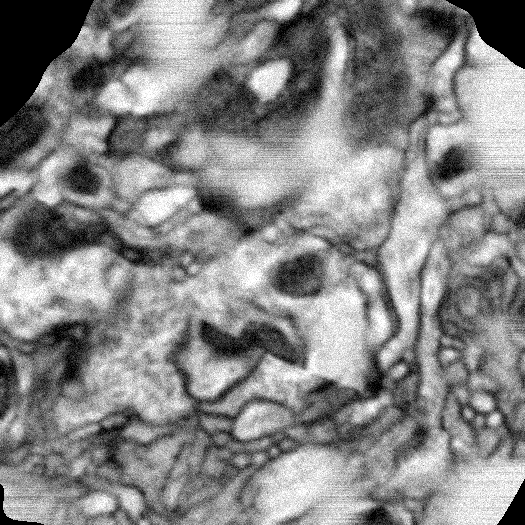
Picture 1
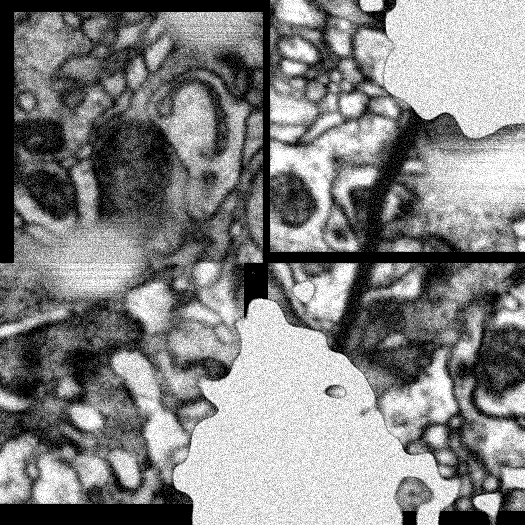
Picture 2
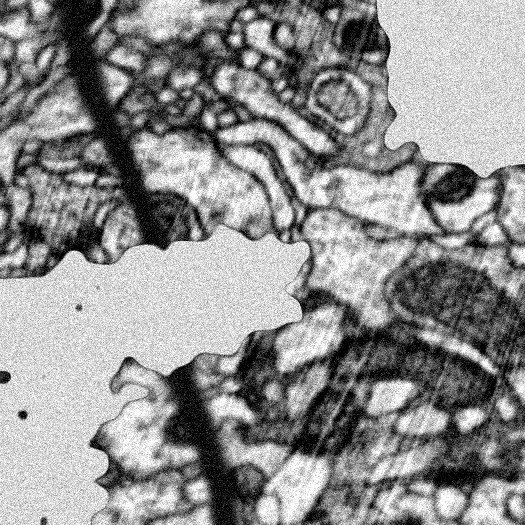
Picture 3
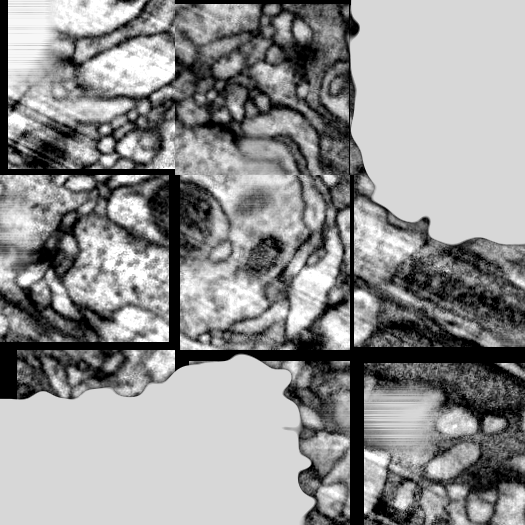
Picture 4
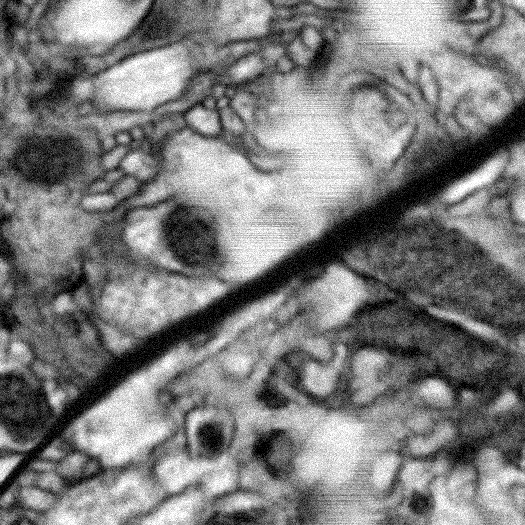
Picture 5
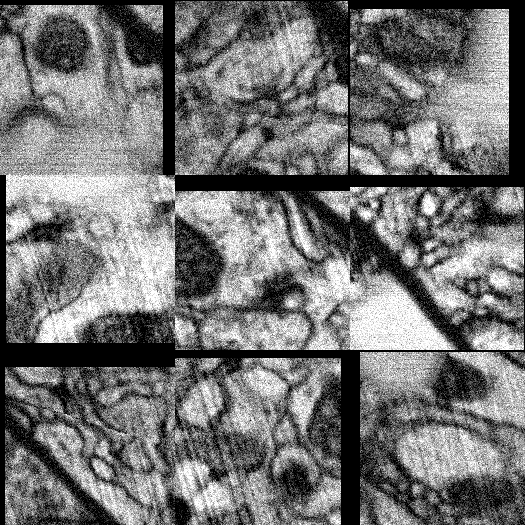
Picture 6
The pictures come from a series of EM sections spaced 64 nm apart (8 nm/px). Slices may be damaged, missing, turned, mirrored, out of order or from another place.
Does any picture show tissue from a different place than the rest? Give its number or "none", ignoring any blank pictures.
none

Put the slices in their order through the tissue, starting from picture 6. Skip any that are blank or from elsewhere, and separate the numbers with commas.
6, 1, 3, 4, 5, 2

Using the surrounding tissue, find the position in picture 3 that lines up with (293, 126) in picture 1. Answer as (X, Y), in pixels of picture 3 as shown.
(368, 346)

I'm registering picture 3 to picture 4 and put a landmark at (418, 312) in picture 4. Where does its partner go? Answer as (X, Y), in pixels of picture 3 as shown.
(399, 322)

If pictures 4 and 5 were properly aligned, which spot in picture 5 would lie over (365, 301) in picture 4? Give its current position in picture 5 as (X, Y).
(340, 277)

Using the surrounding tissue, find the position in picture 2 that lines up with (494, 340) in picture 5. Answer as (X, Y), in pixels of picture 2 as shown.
(4, 340)

